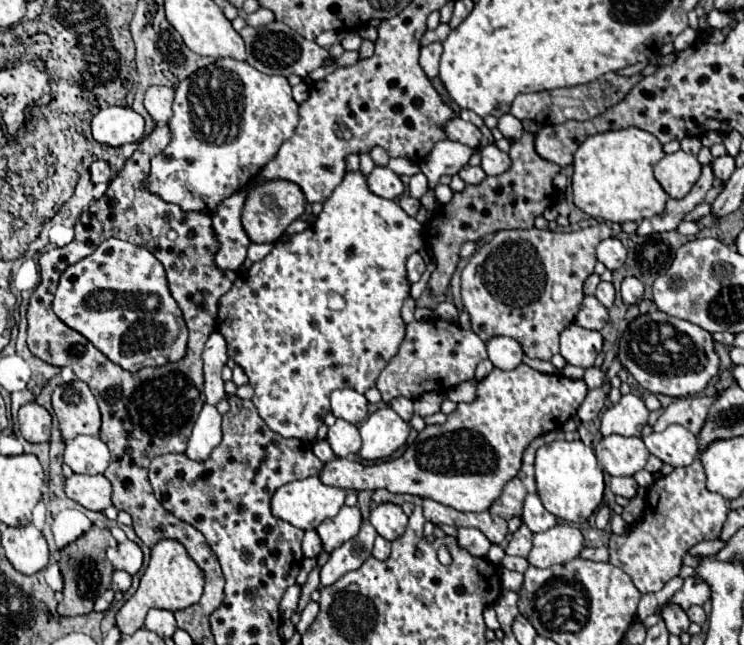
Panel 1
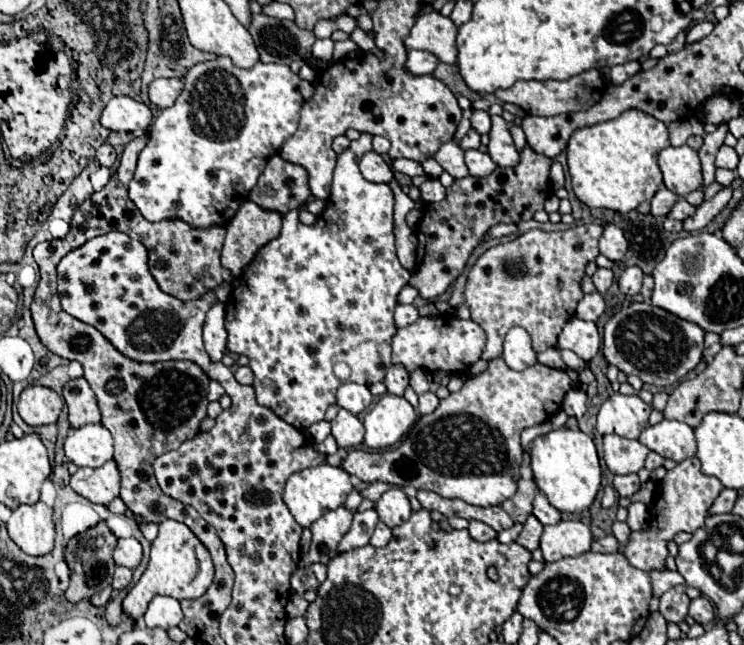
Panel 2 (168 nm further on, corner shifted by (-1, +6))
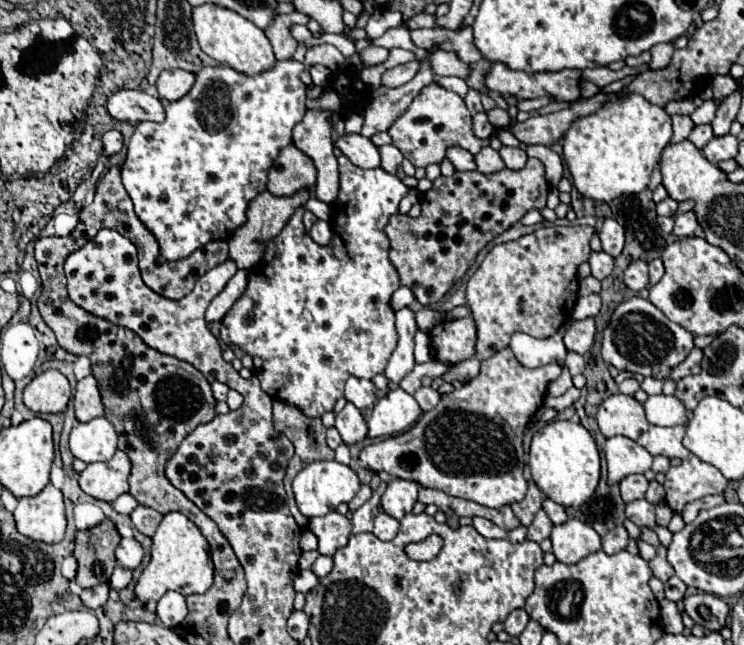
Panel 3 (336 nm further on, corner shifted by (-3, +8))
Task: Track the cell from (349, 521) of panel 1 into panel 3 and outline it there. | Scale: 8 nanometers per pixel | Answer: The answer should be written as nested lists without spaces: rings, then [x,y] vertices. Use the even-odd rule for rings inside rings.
[[[332,511],[324,517],[310,519],[308,529],[318,537],[318,553],[332,557],[336,549],[348,543],[352,523],[348,517]]]

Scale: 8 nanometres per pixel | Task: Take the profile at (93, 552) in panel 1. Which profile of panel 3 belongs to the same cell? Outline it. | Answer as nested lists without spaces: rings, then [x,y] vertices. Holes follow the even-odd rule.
[[[104,519],[88,531],[78,531],[74,539],[74,557],[78,561],[76,583],[82,589],[108,583],[116,565],[114,551],[120,543],[120,535],[112,521]]]

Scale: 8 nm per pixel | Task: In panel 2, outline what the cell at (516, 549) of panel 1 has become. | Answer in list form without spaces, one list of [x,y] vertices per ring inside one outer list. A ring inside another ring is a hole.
[[[530,515],[528,517],[528,521],[524,523],[524,529],[522,529],[522,533],[518,535],[518,543],[522,545],[522,547],[526,547],[526,549],[530,549],[530,551],[534,551],[534,549],[538,549],[538,545],[540,545],[540,535],[542,535],[542,523],[534,517],[534,515]]]

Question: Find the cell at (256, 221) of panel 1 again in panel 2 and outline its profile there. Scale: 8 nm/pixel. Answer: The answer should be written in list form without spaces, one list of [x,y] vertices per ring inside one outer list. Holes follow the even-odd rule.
[[[274,155],[268,161],[264,173],[250,193],[250,201],[282,215],[292,209],[300,209],[308,197],[310,187],[306,169],[302,165],[284,161],[280,155]]]

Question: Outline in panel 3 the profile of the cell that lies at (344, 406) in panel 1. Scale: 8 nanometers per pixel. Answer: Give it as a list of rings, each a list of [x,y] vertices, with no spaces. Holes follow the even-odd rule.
[[[350,377],[346,381],[346,389],[344,389],[344,397],[354,403],[358,409],[368,409],[374,405],[376,401],[376,387],[372,385],[372,381],[368,379],[358,379],[358,377]]]

